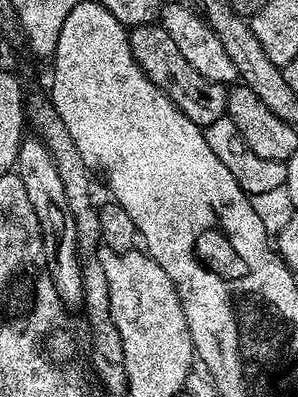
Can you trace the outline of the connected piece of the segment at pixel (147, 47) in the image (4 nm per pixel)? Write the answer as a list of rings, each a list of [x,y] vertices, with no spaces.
[[[159,22],[139,24],[137,28],[131,29],[128,32],[128,45],[134,54],[134,62],[138,62],[144,76],[150,78],[150,82],[154,82],[154,86],[158,86],[158,90],[162,90],[166,98],[170,98],[170,102],[174,102],[174,106],[182,110],[182,114],[186,114],[186,118],[190,118],[190,122],[197,124],[201,130],[208,128],[210,122],[218,122],[218,118],[227,113],[228,94],[225,85],[202,78],[202,74],[198,74],[198,70],[186,62],[178,45]]]

